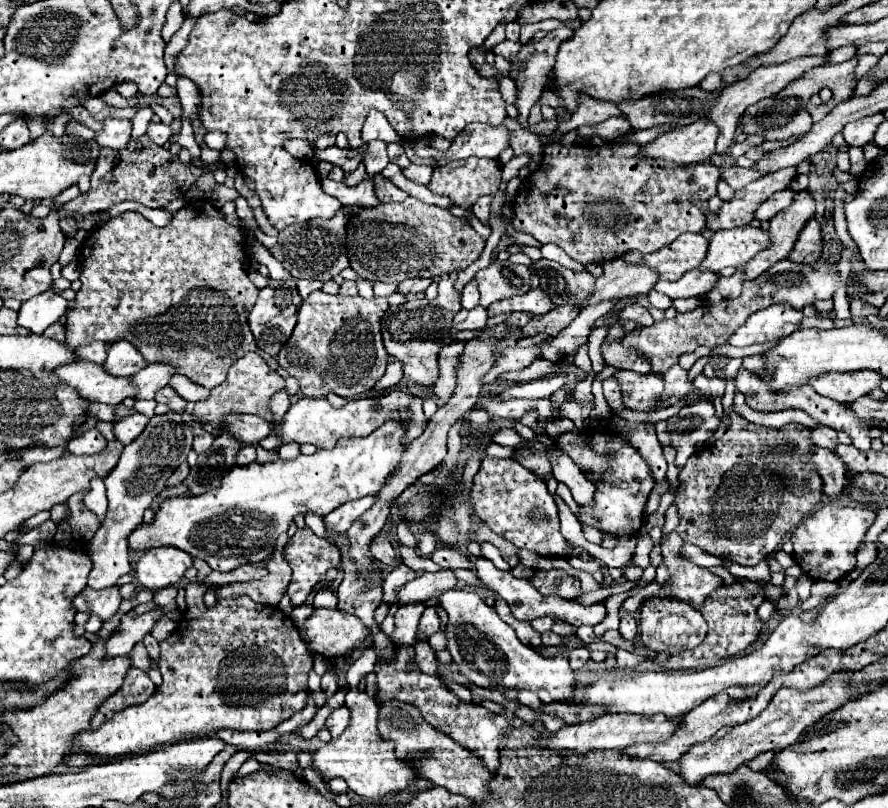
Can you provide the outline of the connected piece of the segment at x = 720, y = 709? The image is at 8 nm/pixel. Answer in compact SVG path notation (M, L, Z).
M732 688L732 692L724 692L724 696L708 698L704 704L696 706L692 712L688 712L688 714L680 720L678 728L674 730L674 734L672 734L668 740L658 742L658 744L652 744L652 742L632 744L632 746L624 748L624 754L628 754L630 758L640 758L640 760L648 758L648 760L654 760L654 762L676 762L676 760L684 754L684 748L688 748L688 744L696 744L696 742L700 742L700 740L708 740L708 738L712 738L720 728L724 728L724 726L730 728L732 724L740 724L740 722L744 722L744 720L750 720L752 716L756 716L760 710L766 708L772 692L776 692L776 688L770 688L770 692L768 692L768 690L760 690L760 692L758 692L758 698L744 700L744 704L734 704L732 708L728 708L726 704L728 704L728 700L732 700L732 698L736 698L736 696L742 696L740 688Z

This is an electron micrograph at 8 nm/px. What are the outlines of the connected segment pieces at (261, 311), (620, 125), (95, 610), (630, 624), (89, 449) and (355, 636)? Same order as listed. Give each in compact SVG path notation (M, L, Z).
M270 282L266 288L260 290L258 300L256 300L256 304L254 304L254 308L248 316L250 330L252 330L260 350L264 350L272 356L276 356L282 350L282 346L286 344L286 340L290 338L290 334L296 326L296 312L300 308L300 304L302 304L302 298L300 298L298 290L296 288L286 288L280 282Z
M611 117L596 126L581 126L577 132L582 137L600 136L605 142L615 140L632 130L628 120L623 117Z
M86 586L82 590L82 596L86 596L88 614L90 616L98 616L100 620L112 618L118 612L120 602L122 602L122 596L118 594L116 586L108 588L108 590L102 590L102 592L96 592L96 590L92 590L92 588Z
M628 612L622 614L622 620L620 620L620 634L622 634L622 638L634 640L636 632L638 632L638 628L636 628L636 618L634 618L632 614L628 614Z
M90 428L82 436L72 438L68 442L68 450L72 454L100 454L100 452L104 452L106 444L108 444L108 440L96 428Z
M314 610L306 620L306 638L316 654L324 658L348 656L358 648L370 630L360 622L358 616L344 610Z

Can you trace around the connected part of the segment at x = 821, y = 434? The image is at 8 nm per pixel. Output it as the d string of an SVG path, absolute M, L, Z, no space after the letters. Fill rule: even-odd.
M822 424L810 428L810 438L812 438L812 444L828 448L828 450L836 448L836 444L838 444L836 432L832 428L828 428L828 426L822 426Z

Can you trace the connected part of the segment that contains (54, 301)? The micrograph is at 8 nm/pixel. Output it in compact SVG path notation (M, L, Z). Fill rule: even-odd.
M50 288L22 304L18 312L18 324L34 334L42 334L66 310L68 310L68 300L64 300L56 290Z

